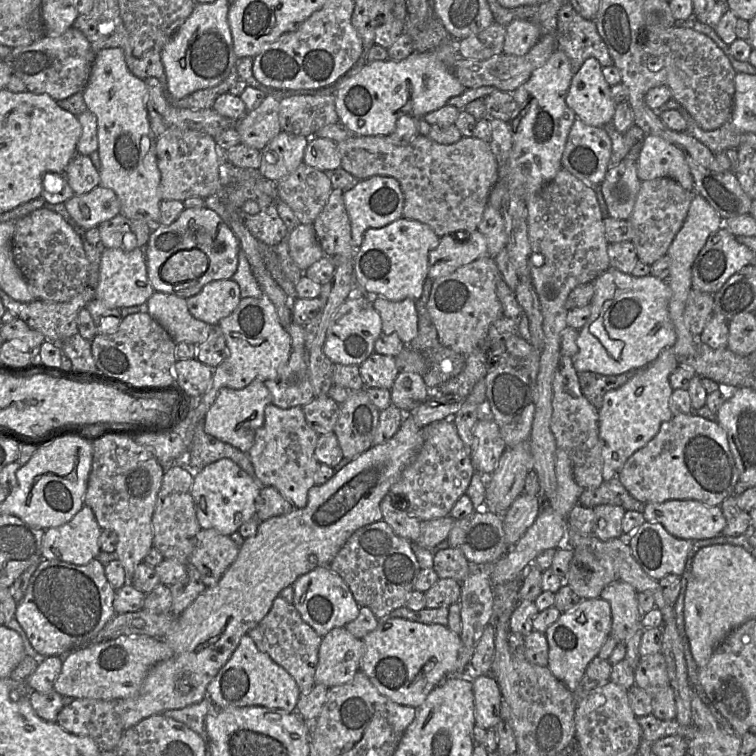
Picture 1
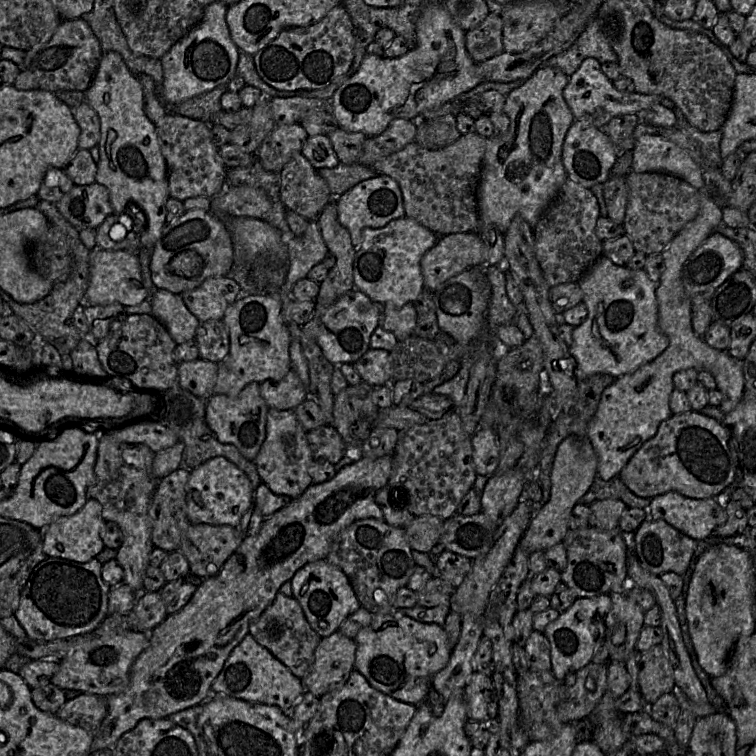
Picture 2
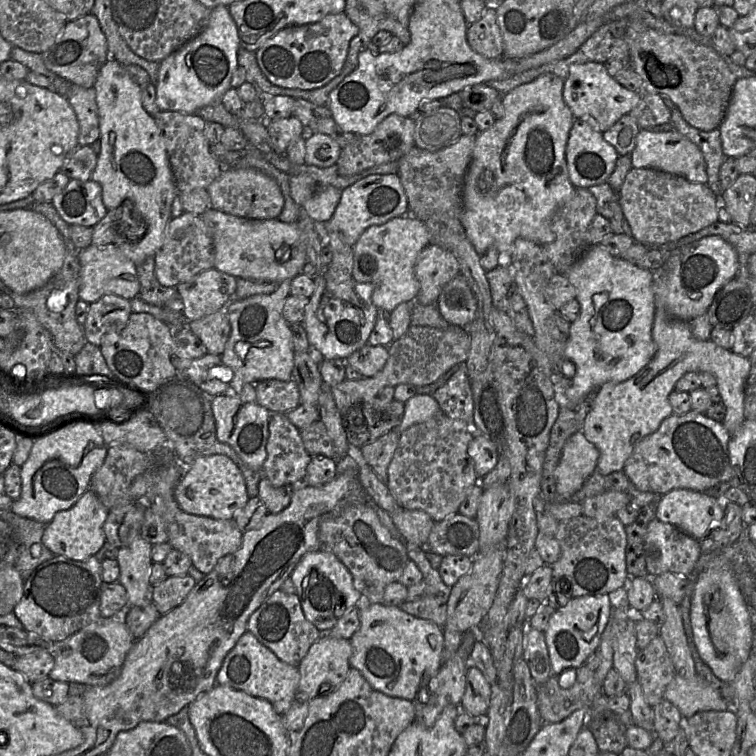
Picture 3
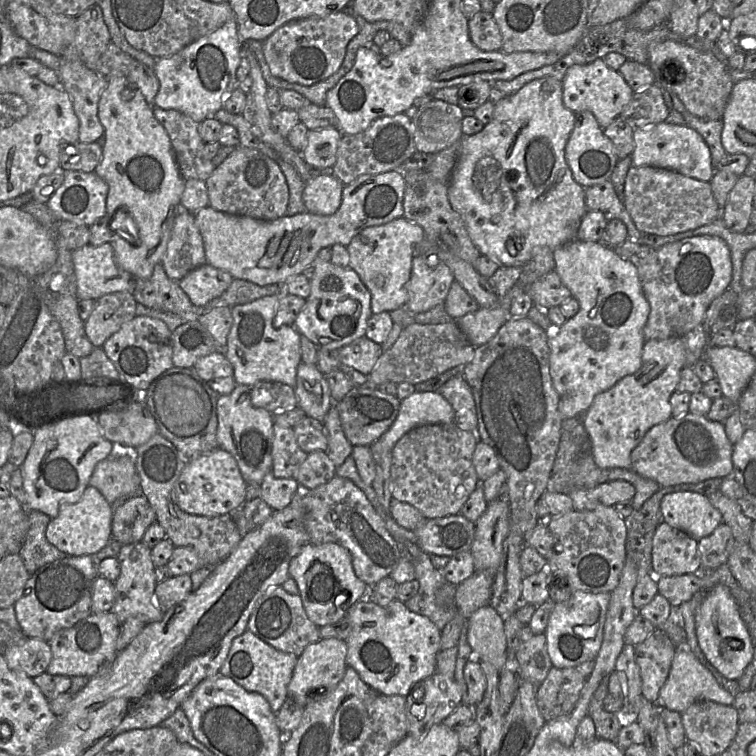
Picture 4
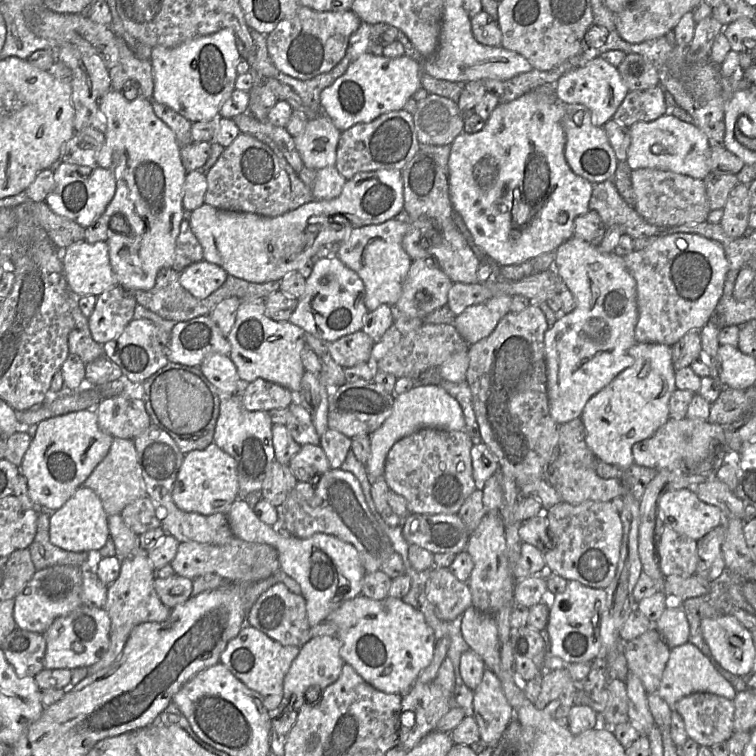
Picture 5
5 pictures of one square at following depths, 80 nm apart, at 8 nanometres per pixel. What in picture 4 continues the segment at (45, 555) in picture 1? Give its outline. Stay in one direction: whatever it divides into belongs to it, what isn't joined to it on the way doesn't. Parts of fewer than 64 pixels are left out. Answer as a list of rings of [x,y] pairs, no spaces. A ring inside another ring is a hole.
[[[88,486],[78,502],[60,506],[58,515],[46,528],[46,539],[67,556],[95,556],[111,537],[112,514],[112,508],[102,494]]]

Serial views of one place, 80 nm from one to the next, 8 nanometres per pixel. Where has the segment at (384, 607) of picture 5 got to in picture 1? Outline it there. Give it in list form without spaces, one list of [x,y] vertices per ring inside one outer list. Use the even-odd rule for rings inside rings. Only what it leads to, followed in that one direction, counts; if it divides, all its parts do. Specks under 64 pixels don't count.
[[[385,617],[385,618],[379,618],[379,624],[370,633],[368,633],[364,638],[364,645],[365,645],[365,653],[362,657],[361,663],[360,663],[360,670],[364,672],[372,684],[377,688],[380,694],[388,697],[393,702],[411,706],[416,709],[418,709],[426,700],[427,696],[431,691],[438,686],[441,682],[443,682],[446,678],[453,676],[453,675],[465,675],[465,674],[456,674],[457,673],[457,661],[458,656],[460,653],[460,649],[462,647],[462,641],[460,635],[454,633],[451,631],[448,626],[443,626],[441,624],[424,624],[421,622],[416,622],[413,620],[408,620],[405,618],[399,618],[399,617]]]

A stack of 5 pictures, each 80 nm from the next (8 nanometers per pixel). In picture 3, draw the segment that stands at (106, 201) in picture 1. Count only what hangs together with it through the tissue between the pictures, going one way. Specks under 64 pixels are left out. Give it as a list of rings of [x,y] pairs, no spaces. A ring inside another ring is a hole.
[[[70,179],[68,185],[52,199],[51,203],[69,225],[94,227],[108,212],[103,203],[102,187],[92,179],[84,182]]]

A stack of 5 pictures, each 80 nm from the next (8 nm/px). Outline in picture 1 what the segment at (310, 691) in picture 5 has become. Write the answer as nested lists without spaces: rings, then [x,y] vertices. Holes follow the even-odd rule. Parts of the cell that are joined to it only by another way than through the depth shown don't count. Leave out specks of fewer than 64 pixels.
[[[346,627],[332,629],[322,638],[315,684],[331,688],[351,681],[360,670],[364,653],[363,639],[355,637]]]

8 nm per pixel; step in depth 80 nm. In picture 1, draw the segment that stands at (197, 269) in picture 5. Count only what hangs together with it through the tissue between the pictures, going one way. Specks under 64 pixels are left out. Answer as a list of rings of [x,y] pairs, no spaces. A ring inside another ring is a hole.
[[[233,279],[209,282],[199,293],[186,299],[193,317],[209,325],[218,325],[240,302],[240,287]]]

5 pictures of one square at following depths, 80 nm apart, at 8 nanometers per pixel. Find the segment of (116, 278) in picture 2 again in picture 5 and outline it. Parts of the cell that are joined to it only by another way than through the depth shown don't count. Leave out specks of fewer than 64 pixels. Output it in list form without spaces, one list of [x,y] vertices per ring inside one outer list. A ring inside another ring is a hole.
[[[105,241],[73,243],[62,250],[61,256],[69,289],[78,297],[99,296],[117,285]]]

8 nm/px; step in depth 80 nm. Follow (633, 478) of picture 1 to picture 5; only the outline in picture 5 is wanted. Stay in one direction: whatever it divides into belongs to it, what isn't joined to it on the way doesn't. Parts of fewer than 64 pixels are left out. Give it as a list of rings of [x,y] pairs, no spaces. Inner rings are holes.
[[[688,417],[675,419],[671,418],[661,426],[656,433],[644,439],[632,447],[634,463],[639,466],[662,469],[679,469],[685,474],[712,473],[714,462],[724,460],[715,454],[717,445],[718,453],[729,453],[726,444],[724,427],[708,420],[693,420]]]

